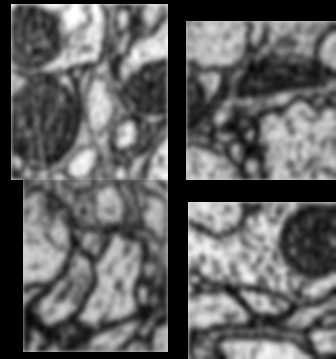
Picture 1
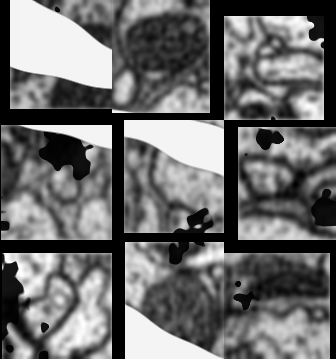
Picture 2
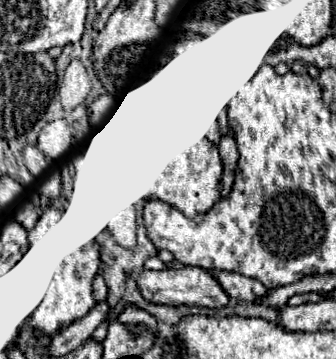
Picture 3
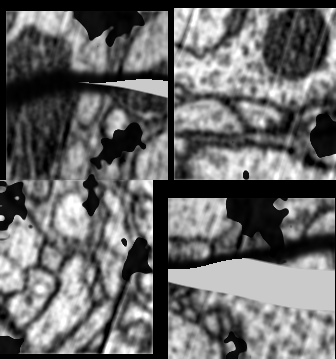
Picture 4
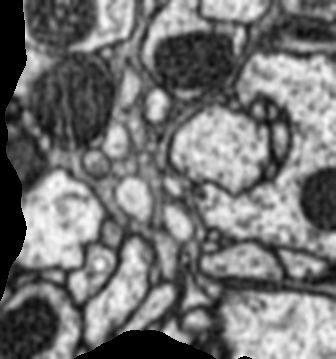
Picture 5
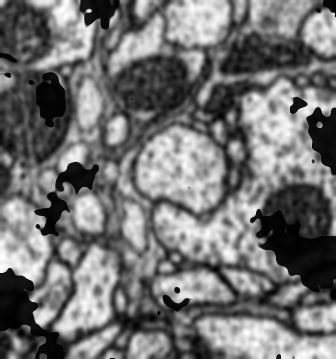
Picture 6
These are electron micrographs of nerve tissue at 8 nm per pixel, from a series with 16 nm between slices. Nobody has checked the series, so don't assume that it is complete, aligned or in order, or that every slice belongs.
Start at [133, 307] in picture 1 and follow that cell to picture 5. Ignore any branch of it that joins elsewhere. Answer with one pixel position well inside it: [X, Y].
[106, 313]

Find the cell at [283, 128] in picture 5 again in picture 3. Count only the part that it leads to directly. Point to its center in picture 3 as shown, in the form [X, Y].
[229, 152]

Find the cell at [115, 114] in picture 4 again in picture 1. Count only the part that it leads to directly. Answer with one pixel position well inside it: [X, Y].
[125, 136]

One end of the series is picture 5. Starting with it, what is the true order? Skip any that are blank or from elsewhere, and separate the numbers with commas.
5, 4, 2, 3, 6, 1

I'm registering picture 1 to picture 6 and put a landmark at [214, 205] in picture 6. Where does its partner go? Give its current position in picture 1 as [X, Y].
[234, 227]

